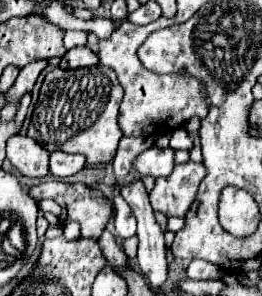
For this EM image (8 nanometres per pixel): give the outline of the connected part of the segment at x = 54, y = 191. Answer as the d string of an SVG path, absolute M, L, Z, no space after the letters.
M44 182L30 190L30 196L36 200L52 198L64 210L64 222L80 222L82 238L100 238L112 216L112 204L104 198L102 192L90 190L84 184L64 184L64 182Z

